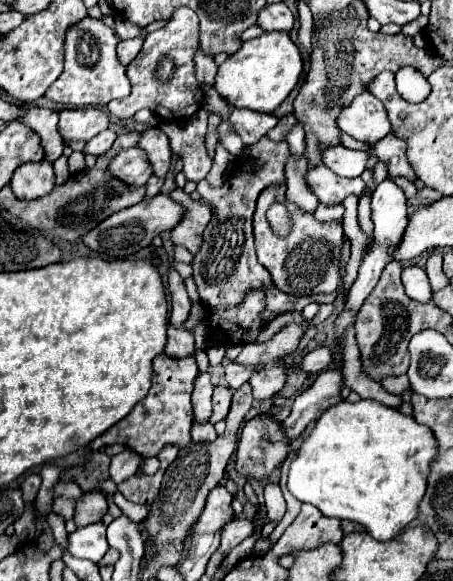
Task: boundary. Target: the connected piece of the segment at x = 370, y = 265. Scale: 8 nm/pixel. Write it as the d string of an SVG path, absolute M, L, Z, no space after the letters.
M384 180L384 182L374 190L374 194L372 194L372 222L374 222L374 226L376 226L376 228L374 228L374 248L372 248L372 252L362 260L358 278L356 278L354 286L350 288L346 308L344 308L344 312L342 312L342 314L338 316L338 320L336 320L338 346L342 346L340 340L342 340L344 328L346 328L350 322L354 322L354 318L356 318L356 314L358 314L358 308L362 306L364 298L372 292L372 288L376 286L376 282L378 282L382 270L386 268L386 264L392 260L392 254L394 254L396 246L400 244L400 240L402 240L402 236L404 236L404 230L406 230L406 226L408 226L406 196L404 196L404 192L402 192L394 182L390 182L390 180Z

